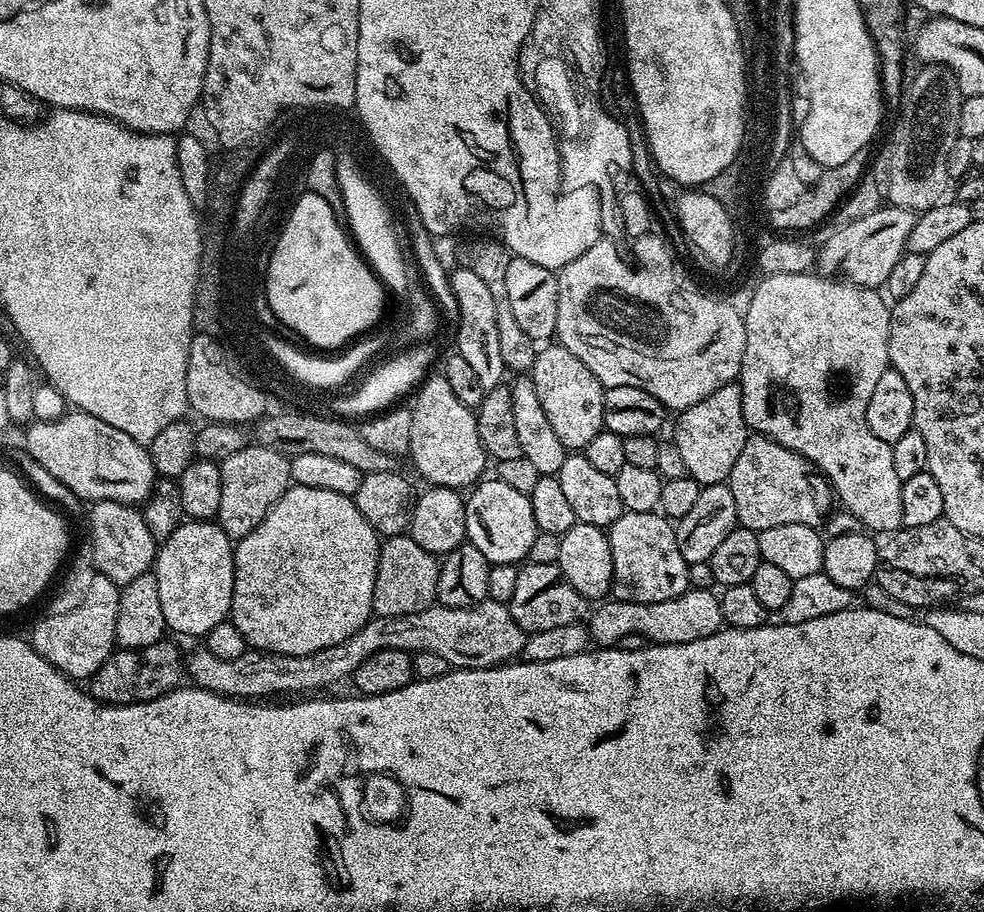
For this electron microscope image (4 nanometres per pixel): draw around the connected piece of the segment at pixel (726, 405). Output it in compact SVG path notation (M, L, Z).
M733 382L714 390L714 394L702 398L702 402L694 402L694 406L683 409L677 416L680 417L676 420L674 442L682 454L682 462L686 462L688 474L701 486L725 483L750 435L742 414L739 383Z

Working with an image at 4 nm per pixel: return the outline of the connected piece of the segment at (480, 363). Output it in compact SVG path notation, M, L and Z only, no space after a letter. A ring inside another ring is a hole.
M459 266L451 269L448 281L454 298L458 302L458 314L454 317L455 351L462 358L466 358L466 363L477 372L484 389L505 383L506 369L502 362L502 349L498 342L498 310L494 307L494 294L490 294L490 286L486 286L486 282L482 282L482 278L478 278L478 274L474 274L469 268Z

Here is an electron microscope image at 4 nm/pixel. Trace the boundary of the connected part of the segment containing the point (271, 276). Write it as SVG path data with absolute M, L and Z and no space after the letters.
M310 191L297 197L279 229L275 248L269 258L264 289L277 321L285 324L290 331L297 332L316 350L343 349L352 342L352 332L360 332L364 324L376 324L376 312L380 312L380 288L376 273L358 251L334 210L326 206L326 198L318 198L318 194Z

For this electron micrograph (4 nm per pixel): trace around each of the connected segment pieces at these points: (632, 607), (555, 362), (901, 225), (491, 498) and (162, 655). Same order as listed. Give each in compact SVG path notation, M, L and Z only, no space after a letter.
M689 587L678 598L666 598L666 602L626 602L609 599L587 617L586 627L591 643L596 646L616 646L626 634L642 634L654 644L681 644L698 642L698 638L710 638L710 634L725 627L720 597L712 588Z
M556 342L541 347L537 351L530 375L534 382L534 390L538 390L542 410L546 410L546 419L550 426L554 426L564 448L583 450L590 438L594 438L594 434L605 431L605 387L598 382L598 378L594 378L594 374L590 374L588 367L578 357L570 354L570 350L561 348Z
M885 206L874 210L874 214L866 214L866 218L858 218L858 222L850 222L850 226L835 229L831 233L833 236L824 245L819 245L819 271L825 276L837 276L863 288L879 289L887 285L890 270L894 270L898 258L904 256L908 247L916 218L917 213L909 208Z
M484 478L467 493L464 513L467 543L478 546L478 550L482 550L489 565L519 565L527 557L538 531L529 496L518 494L518 490L506 486L506 482L495 478Z
M161 642L149 648L113 651L90 680L90 691L105 704L141 704L172 692L182 684L182 656L176 644Z

